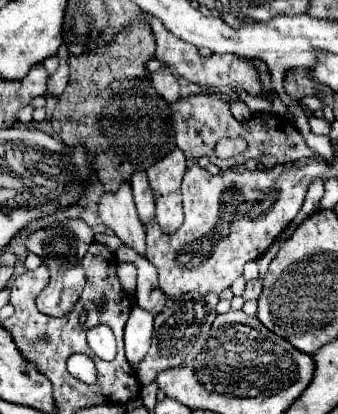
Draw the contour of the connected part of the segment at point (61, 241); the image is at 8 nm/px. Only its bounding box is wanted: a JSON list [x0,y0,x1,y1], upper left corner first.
[25,220,93,316]

